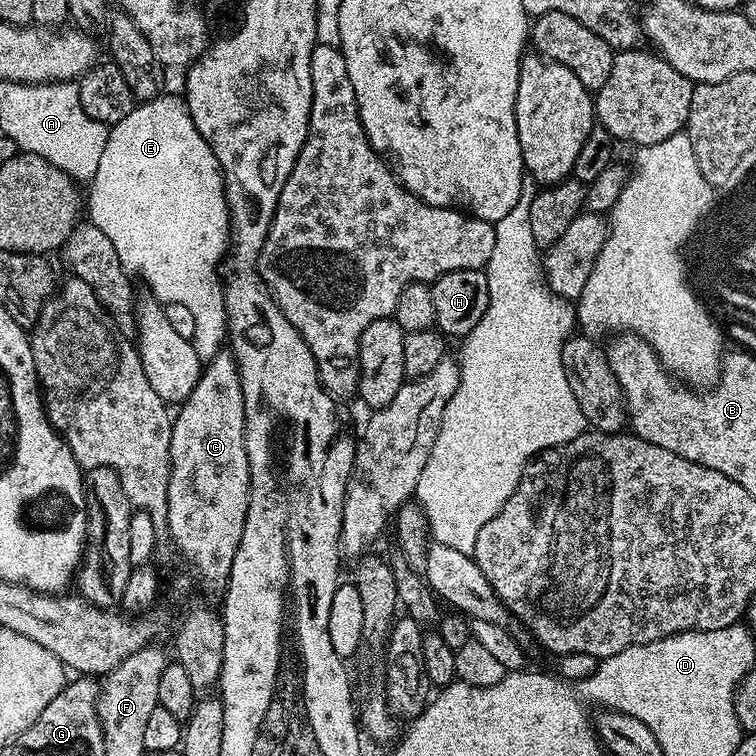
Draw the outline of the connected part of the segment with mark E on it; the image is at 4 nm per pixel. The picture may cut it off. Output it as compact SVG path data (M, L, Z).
M167 92L161 93L154 99L143 101L135 108L132 108L130 114L126 114L121 122L111 125L108 131L105 149L102 150L101 161L98 162L98 169L90 178L90 192L86 194L86 214L89 221L98 226L113 243L118 253L119 261L127 271L139 276L146 282L149 292L155 299L163 305L170 302L184 303L184 300L176 300L180 292L172 292L172 288L180 288L180 284L188 284L192 276L200 276L200 272L212 272L212 276L219 273L223 258L227 253L230 242L231 220L229 218L228 203L225 200L224 176L221 174L221 168L218 166L214 152L209 143L198 133L194 126L193 119L190 118L187 101L183 97L176 97Z

